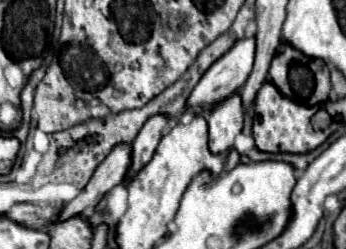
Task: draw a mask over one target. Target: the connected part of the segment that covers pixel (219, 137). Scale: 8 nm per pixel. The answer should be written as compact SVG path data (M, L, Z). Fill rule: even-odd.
M230 96L230 100L224 100L214 110L204 112L204 118L208 122L208 146L212 154L226 154L234 150L234 140L242 132L242 102L238 96Z

